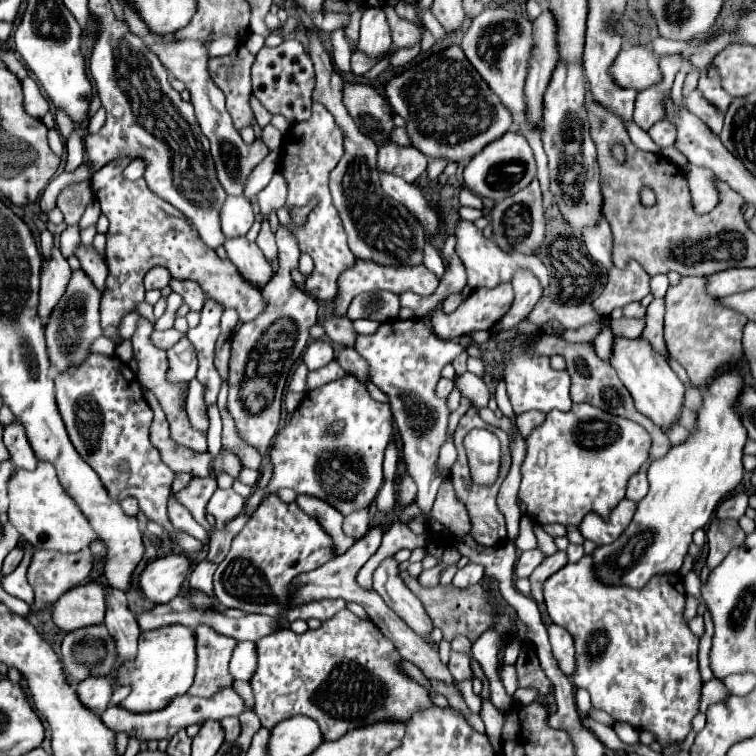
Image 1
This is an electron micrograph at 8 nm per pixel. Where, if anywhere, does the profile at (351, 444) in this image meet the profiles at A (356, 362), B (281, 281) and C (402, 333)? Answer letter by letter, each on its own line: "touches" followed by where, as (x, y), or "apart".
A: touches (355, 377)
B: touches (274, 437)
C: touches (392, 417)

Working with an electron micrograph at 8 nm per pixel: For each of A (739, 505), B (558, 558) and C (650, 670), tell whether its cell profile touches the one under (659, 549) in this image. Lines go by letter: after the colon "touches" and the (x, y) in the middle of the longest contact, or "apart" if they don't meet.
A: touches (723, 500)
B: apart
C: touches (625, 585)

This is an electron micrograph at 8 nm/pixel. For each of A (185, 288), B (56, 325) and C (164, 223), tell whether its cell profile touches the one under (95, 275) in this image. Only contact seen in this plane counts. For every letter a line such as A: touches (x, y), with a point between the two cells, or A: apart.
A: apart
B: touches (91, 282)
C: touches (105, 279)

